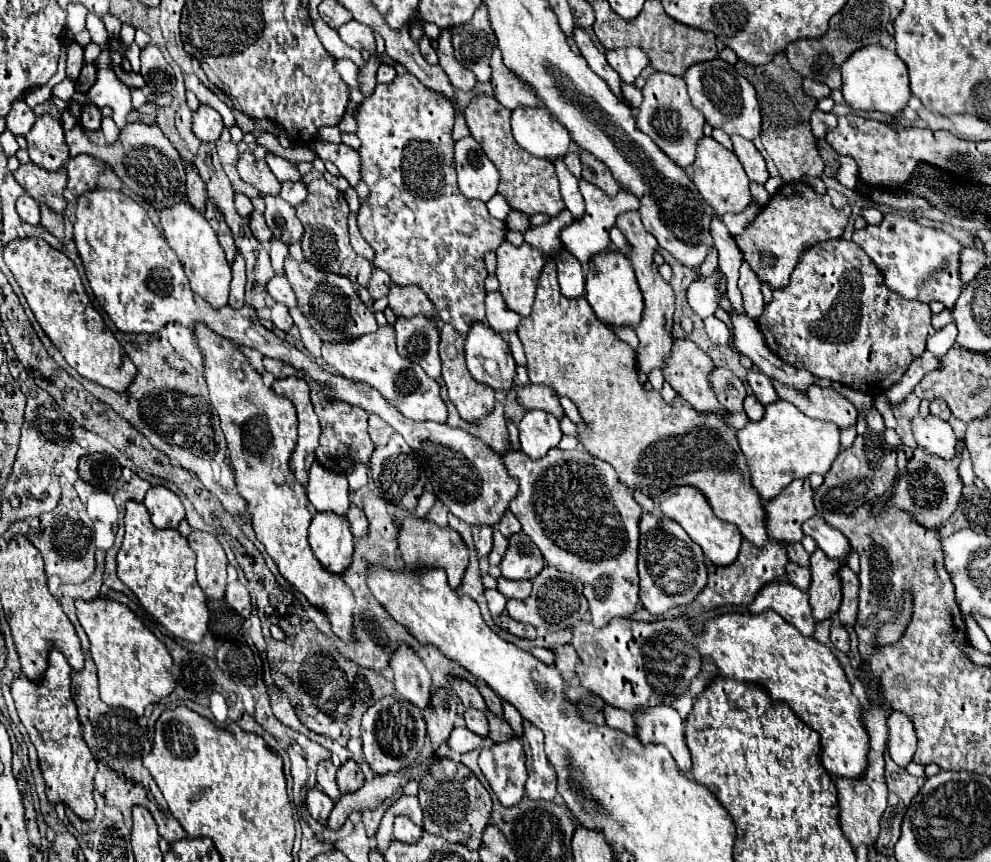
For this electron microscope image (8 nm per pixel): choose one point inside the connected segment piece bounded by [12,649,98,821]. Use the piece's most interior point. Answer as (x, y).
(46, 709)

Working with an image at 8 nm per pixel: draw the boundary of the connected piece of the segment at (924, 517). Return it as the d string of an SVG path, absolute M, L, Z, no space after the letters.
M958 441L958 453L956 453L954 461L942 461L940 457L926 453L926 449L916 447L914 457L906 465L906 467L910 467L910 471L904 477L898 477L894 489L890 491L888 501L892 505L898 505L900 509L912 513L920 525L926 525L928 529L938 529L950 517L950 513L954 513L954 509L960 501L960 495L962 495L962 481L958 475L962 447L964 447L964 443Z

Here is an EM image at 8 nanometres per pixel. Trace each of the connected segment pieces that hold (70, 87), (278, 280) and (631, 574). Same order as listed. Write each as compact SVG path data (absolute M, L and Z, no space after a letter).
M68 77L54 87L54 97L62 99L62 101L68 101L72 95L74 95L74 81Z
M280 275L272 277L266 289L274 297L274 301L284 303L286 307L294 307L296 305L296 295L294 295L294 291L292 291L292 287L290 287L286 277L280 277Z
M550 449L542 459L530 459L522 451L510 451L504 455L504 465L512 477L518 479L520 489L510 503L510 511L522 523L522 531L538 545L546 563L556 569L568 571L582 579L584 593L590 603L592 623L596 627L608 625L614 617L630 617L638 605L638 517L642 507L634 501L630 491L618 481L612 465L592 457L584 449L562 451Z

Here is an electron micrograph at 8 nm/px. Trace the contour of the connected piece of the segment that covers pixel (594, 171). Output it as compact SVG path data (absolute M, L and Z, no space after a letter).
M580 151L580 161L582 161L582 179L596 185L598 189L602 189L608 197L614 197L620 191L618 181L612 177L610 169L598 161L594 155Z

